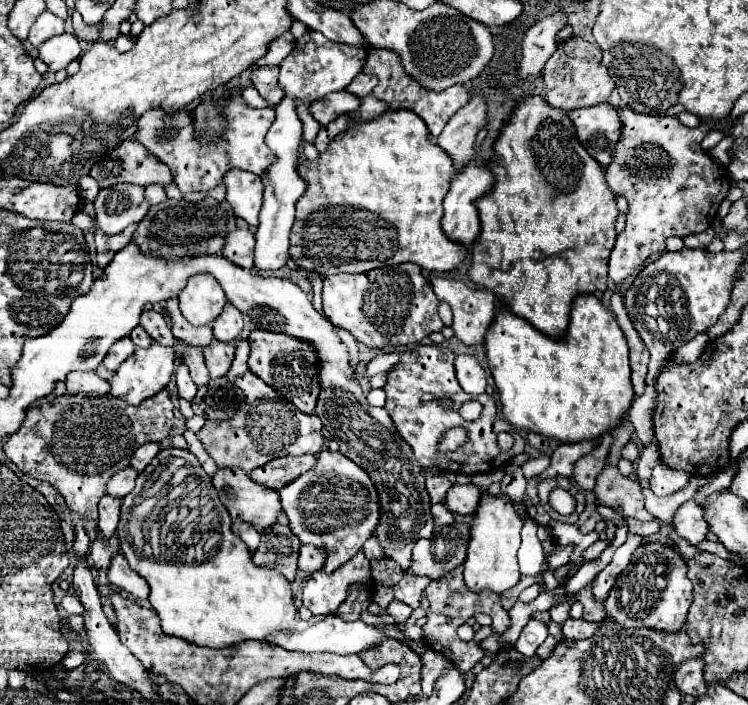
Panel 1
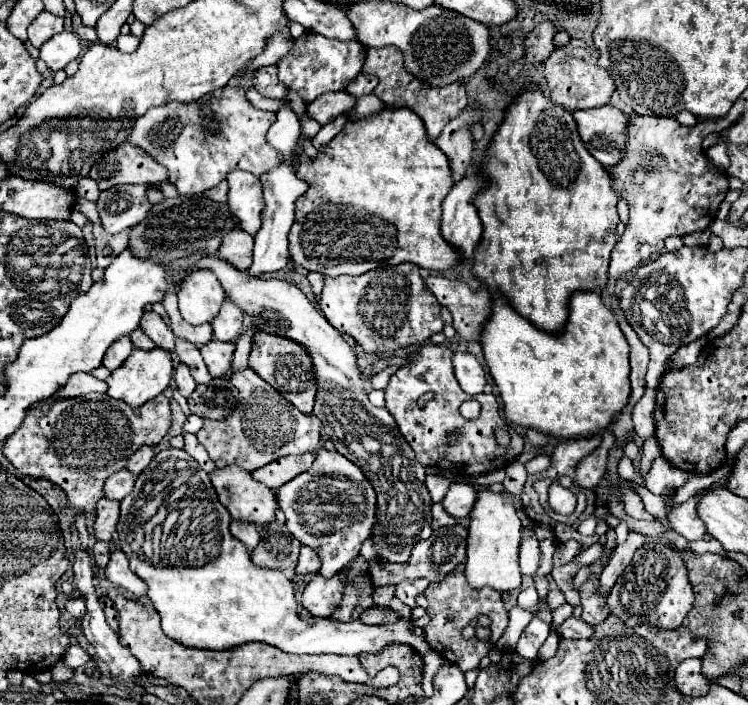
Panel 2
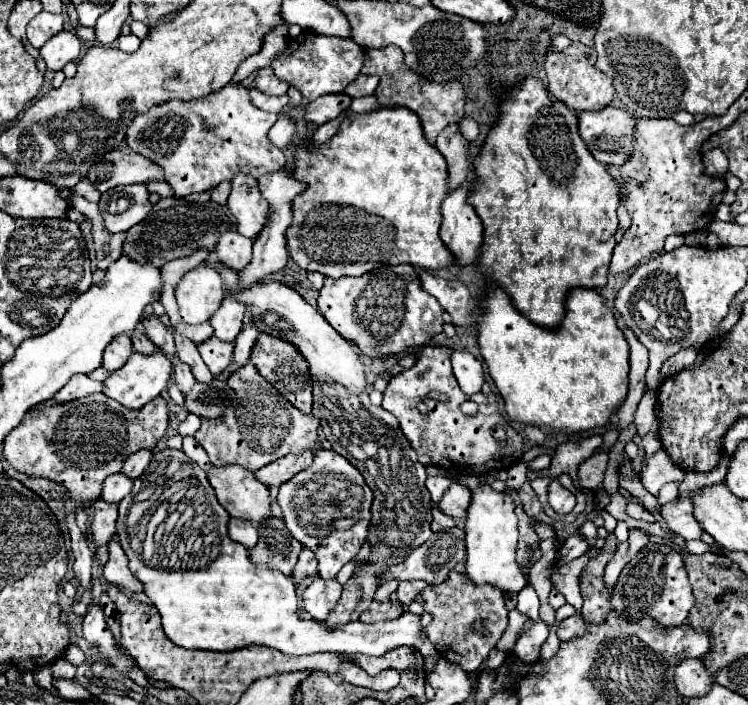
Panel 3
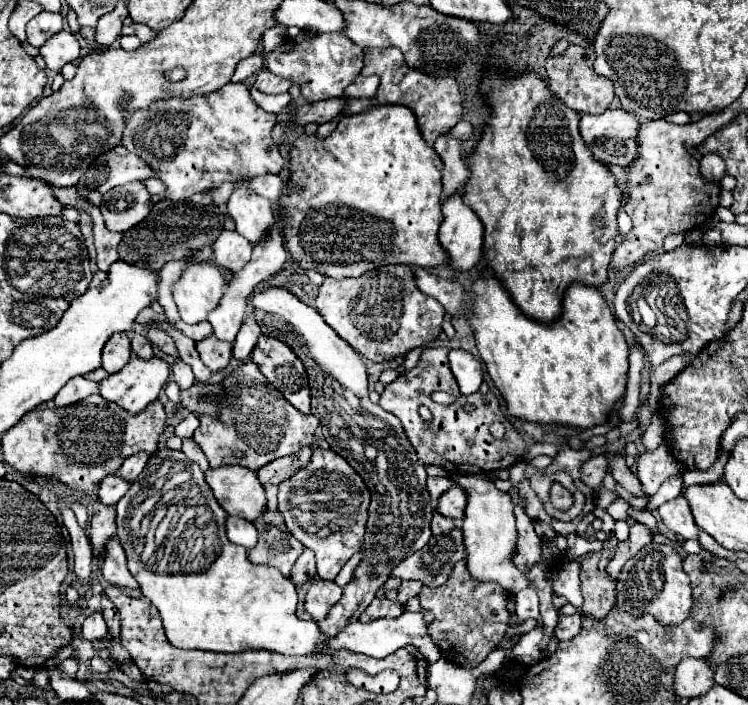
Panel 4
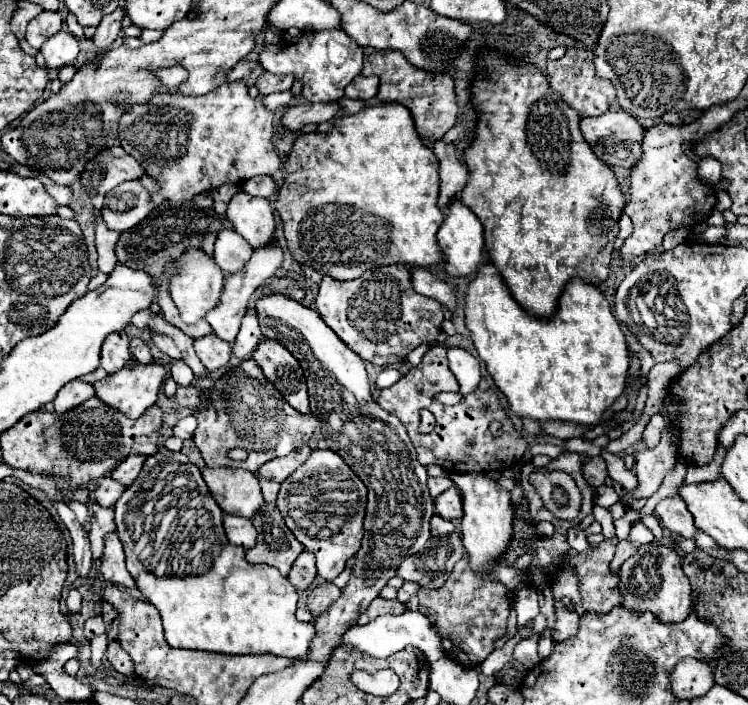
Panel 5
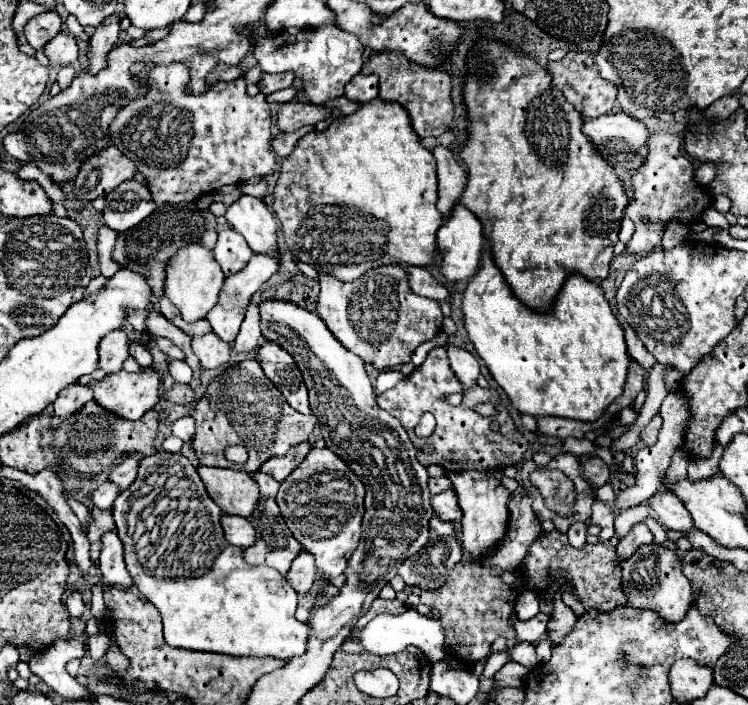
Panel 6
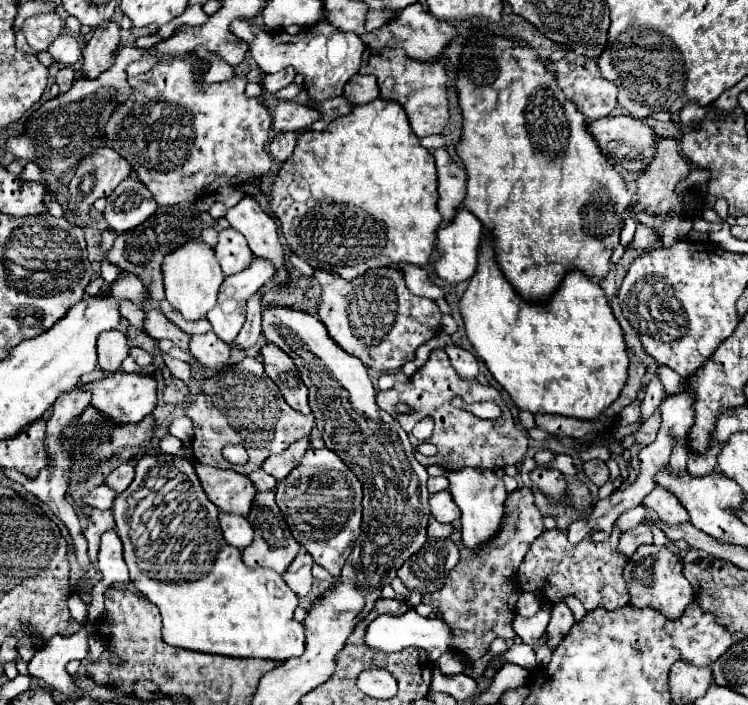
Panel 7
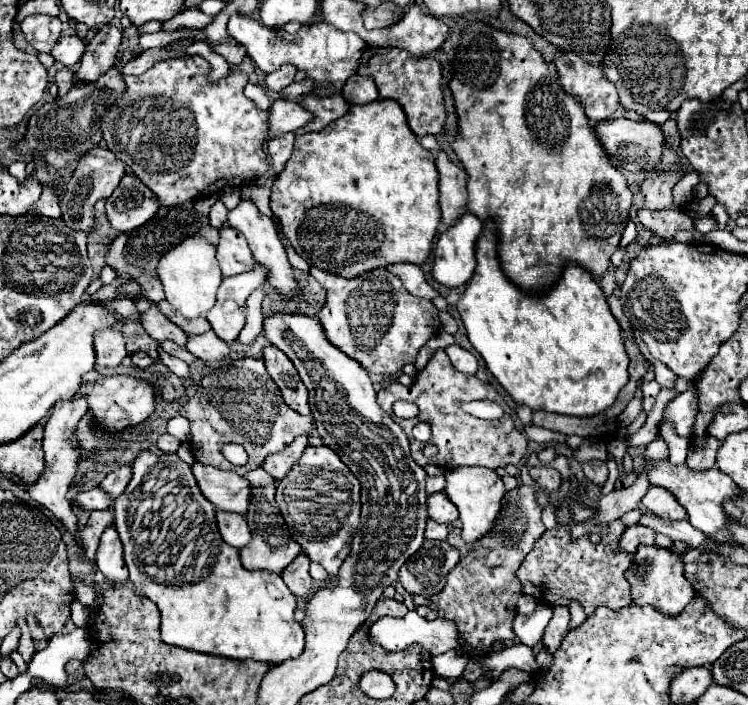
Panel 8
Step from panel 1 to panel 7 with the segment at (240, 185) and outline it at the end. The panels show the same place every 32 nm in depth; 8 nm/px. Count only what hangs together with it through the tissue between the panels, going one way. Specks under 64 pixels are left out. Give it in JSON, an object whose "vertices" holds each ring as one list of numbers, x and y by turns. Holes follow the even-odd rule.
{"vertices":[[244,196,236,206,228,208,226,220,230,226,244,234,254,256,268,258,276,266,276,276,280,284,286,284,284,270,284,250,278,240,278,222,272,214,264,212,258,200,252,196]]}

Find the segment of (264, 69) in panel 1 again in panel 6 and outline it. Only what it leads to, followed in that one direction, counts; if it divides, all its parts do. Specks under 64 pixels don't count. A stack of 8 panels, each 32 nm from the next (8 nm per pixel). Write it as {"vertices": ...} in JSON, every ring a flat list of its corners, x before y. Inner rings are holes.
{"vertices":[[286,72,286,74,262,74,258,86,260,86,260,92,264,96,276,92,276,90,284,90,284,88,290,88,294,82,294,74,292,72]]}

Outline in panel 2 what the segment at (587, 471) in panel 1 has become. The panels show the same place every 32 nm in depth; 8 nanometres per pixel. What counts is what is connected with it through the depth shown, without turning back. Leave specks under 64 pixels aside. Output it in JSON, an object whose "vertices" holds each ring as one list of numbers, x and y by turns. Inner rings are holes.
{"vertices":[[611,430,602,432,602,444,596,448,596,452,588,454,584,460,580,460,580,464,576,466,576,482,586,488,592,490,596,488,596,484,600,482,604,470,606,470,606,460,608,460,609,451,615,444,616,439]]}

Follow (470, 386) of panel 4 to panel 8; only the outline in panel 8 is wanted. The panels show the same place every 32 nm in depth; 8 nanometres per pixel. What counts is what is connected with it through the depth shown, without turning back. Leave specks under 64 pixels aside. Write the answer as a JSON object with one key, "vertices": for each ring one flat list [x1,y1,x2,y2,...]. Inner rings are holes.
{"vertices":[[452,344,452,346,446,348,446,354,448,354,452,366,454,366,458,372,462,372,462,374,466,374,466,376,474,376,474,374,476,374,476,358,474,358,472,352,468,352,468,350]]}

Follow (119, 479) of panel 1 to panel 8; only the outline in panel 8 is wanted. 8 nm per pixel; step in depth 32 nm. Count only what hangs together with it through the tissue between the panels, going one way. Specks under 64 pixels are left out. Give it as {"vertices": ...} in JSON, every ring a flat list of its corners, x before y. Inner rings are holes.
{"vertices":[[100,486,98,488,92,488,92,490,88,490,88,492,82,492,76,500,74,500,74,504,78,506,82,506,82,508,88,508,88,510,106,510,106,508,110,508,110,504,112,504,112,496,108,496,108,492,104,492]]}

